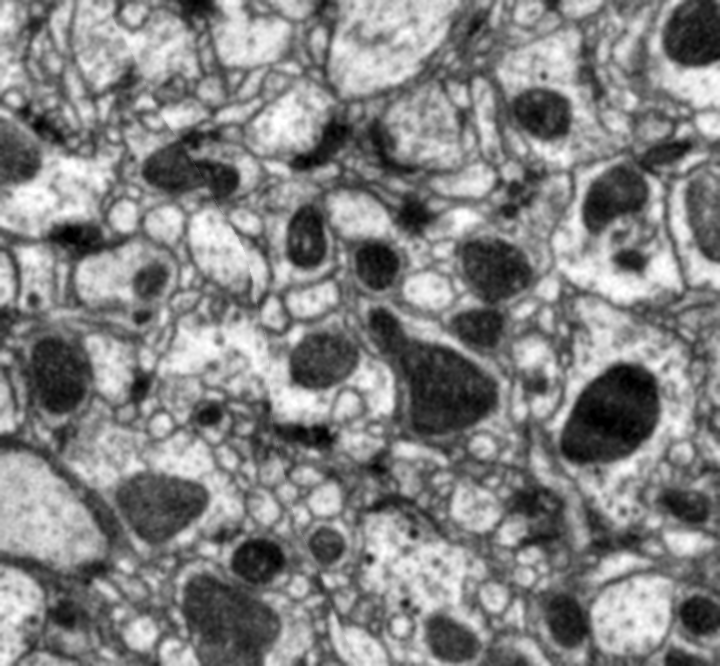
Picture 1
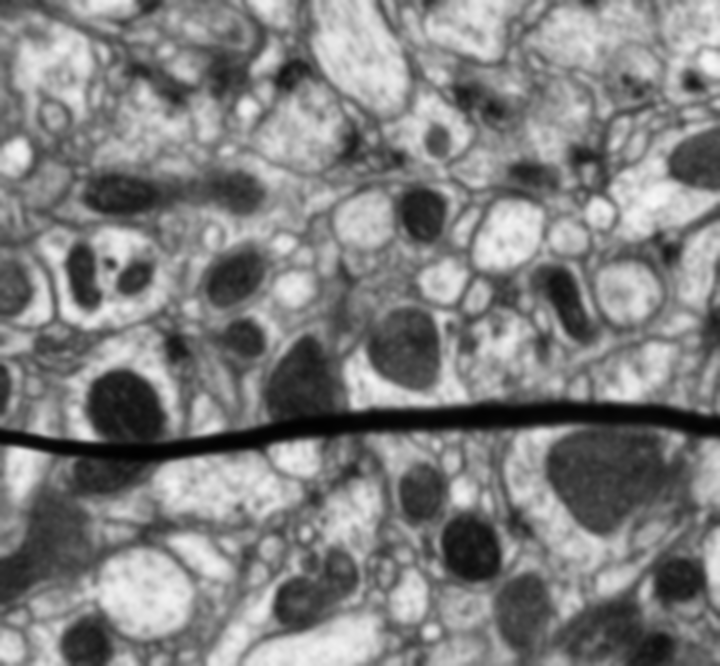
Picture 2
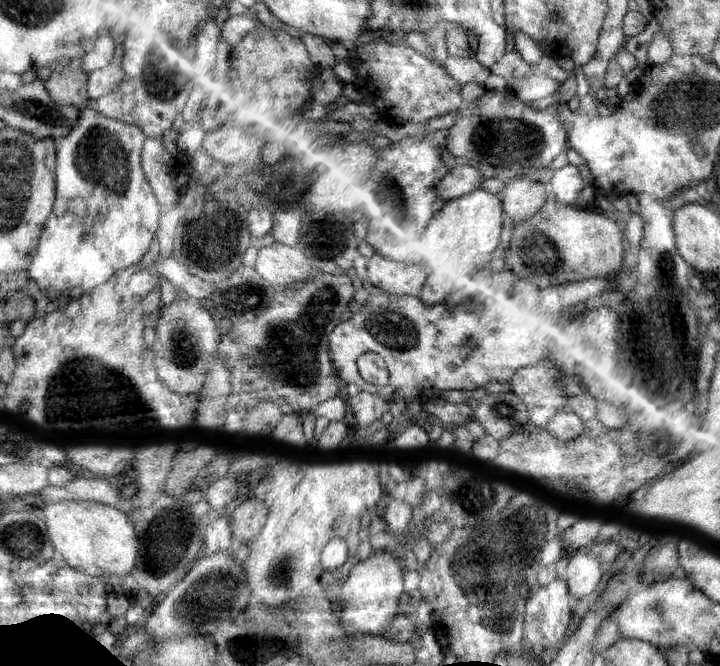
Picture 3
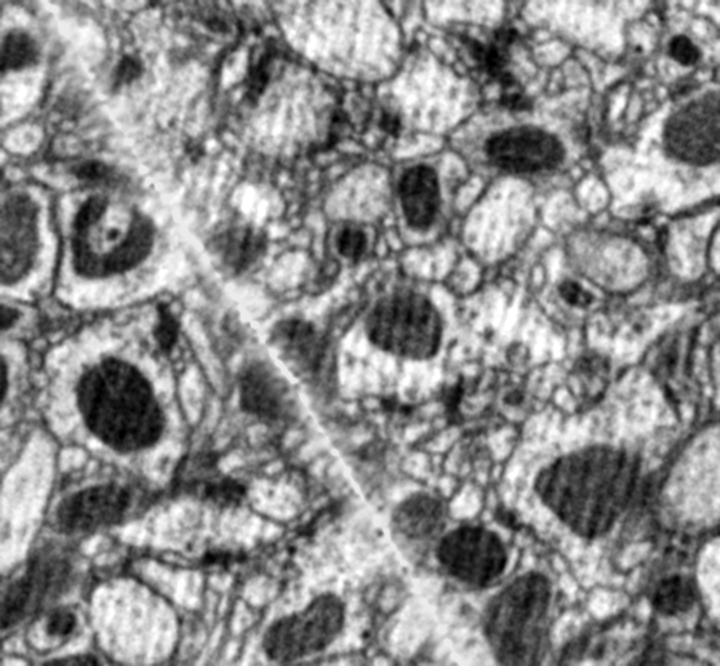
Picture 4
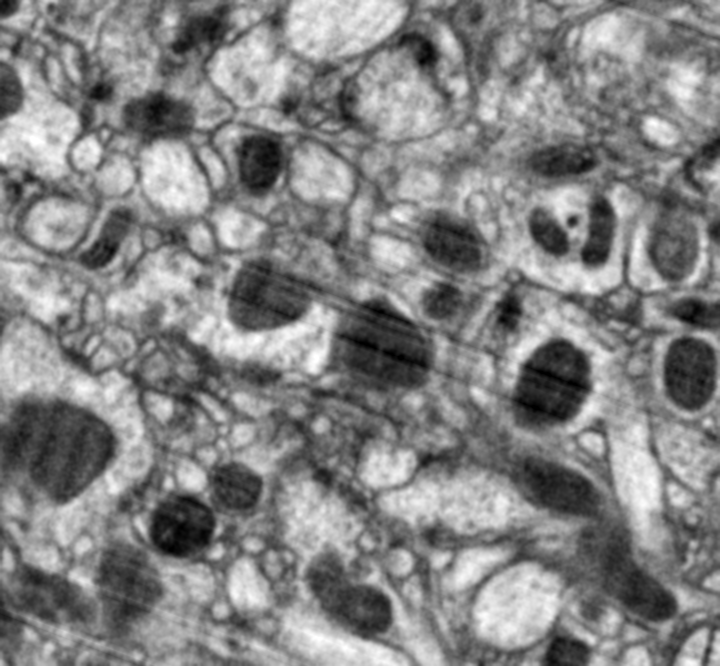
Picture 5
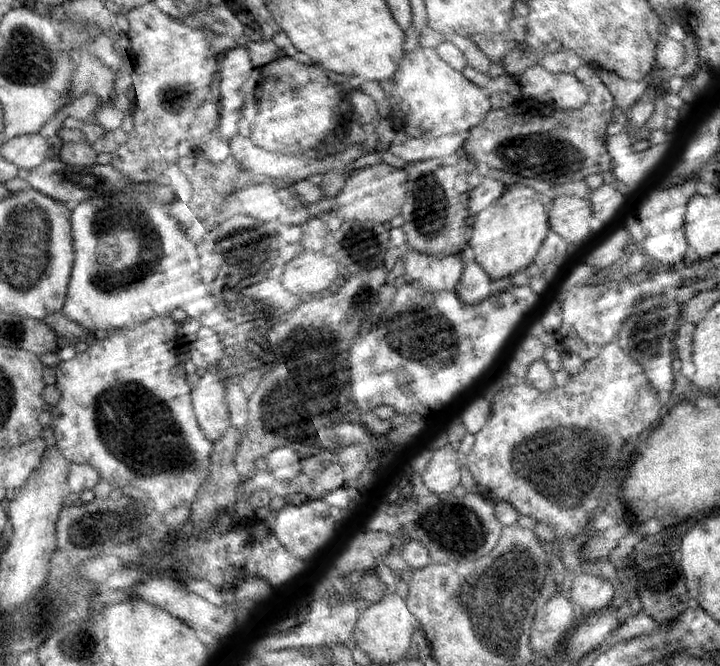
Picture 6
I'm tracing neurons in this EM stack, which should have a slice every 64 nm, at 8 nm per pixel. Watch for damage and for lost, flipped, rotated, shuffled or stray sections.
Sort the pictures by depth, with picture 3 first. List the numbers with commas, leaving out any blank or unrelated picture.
3, 1, 6, 4, 5, 2

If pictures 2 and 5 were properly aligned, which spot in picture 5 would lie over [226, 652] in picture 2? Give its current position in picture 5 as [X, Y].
[435, 664]

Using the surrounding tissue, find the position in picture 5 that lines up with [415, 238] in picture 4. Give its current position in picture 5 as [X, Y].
[261, 211]

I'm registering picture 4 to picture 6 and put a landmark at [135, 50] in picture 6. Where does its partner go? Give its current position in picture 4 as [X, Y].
[134, 55]

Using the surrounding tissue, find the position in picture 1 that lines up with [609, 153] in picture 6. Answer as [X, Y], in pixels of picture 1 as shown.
[120, 162]

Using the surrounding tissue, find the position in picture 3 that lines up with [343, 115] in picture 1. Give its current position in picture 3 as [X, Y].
[356, 65]

